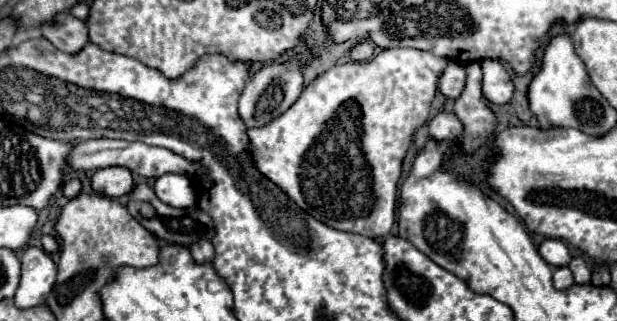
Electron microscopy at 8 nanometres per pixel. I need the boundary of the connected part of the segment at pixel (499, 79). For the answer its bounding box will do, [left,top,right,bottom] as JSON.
[480,59,514,105]

